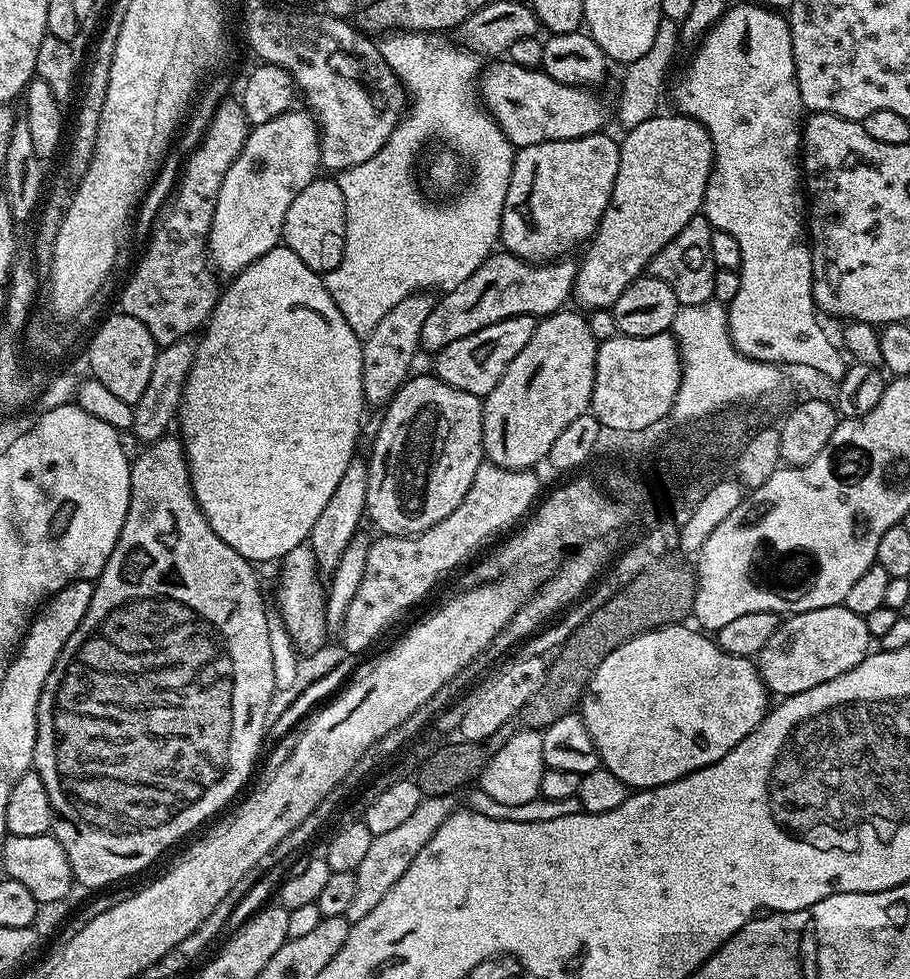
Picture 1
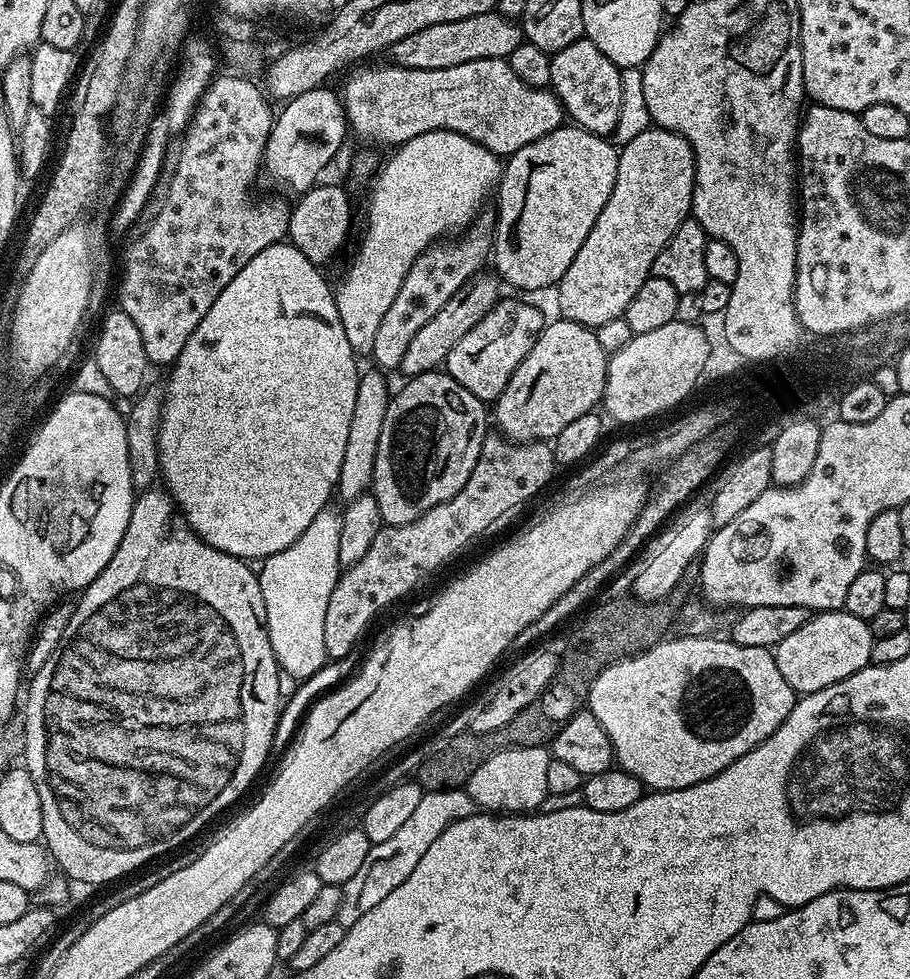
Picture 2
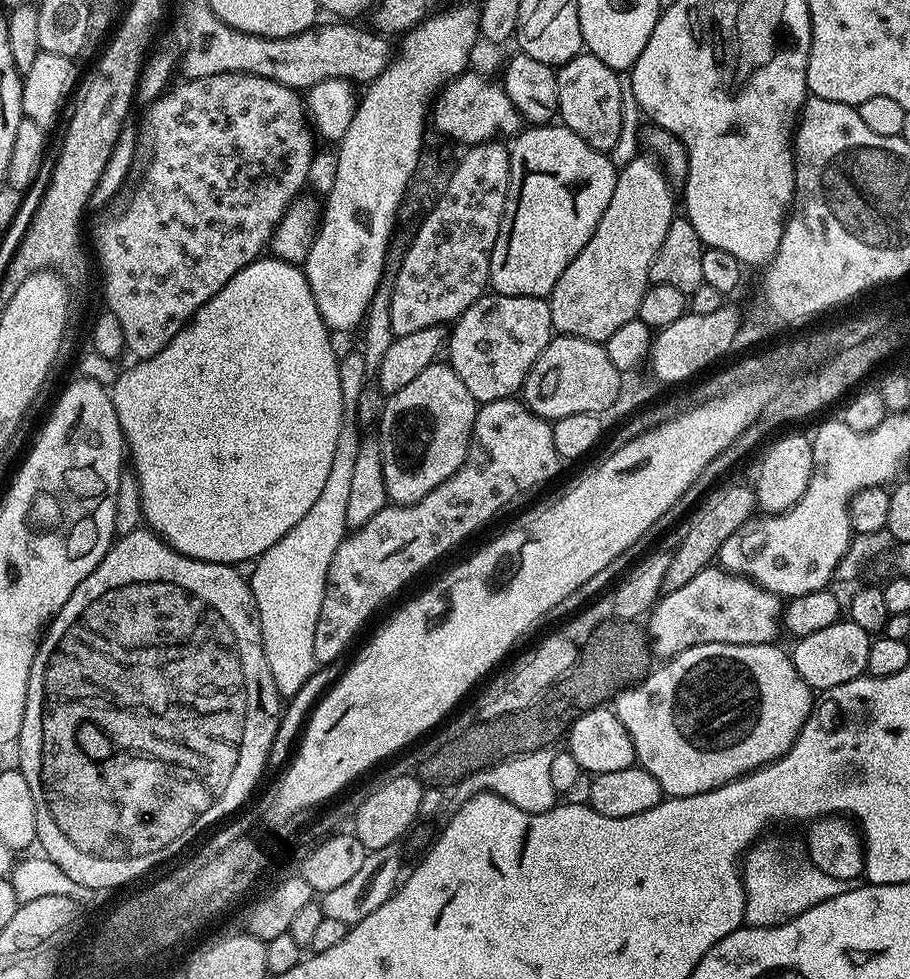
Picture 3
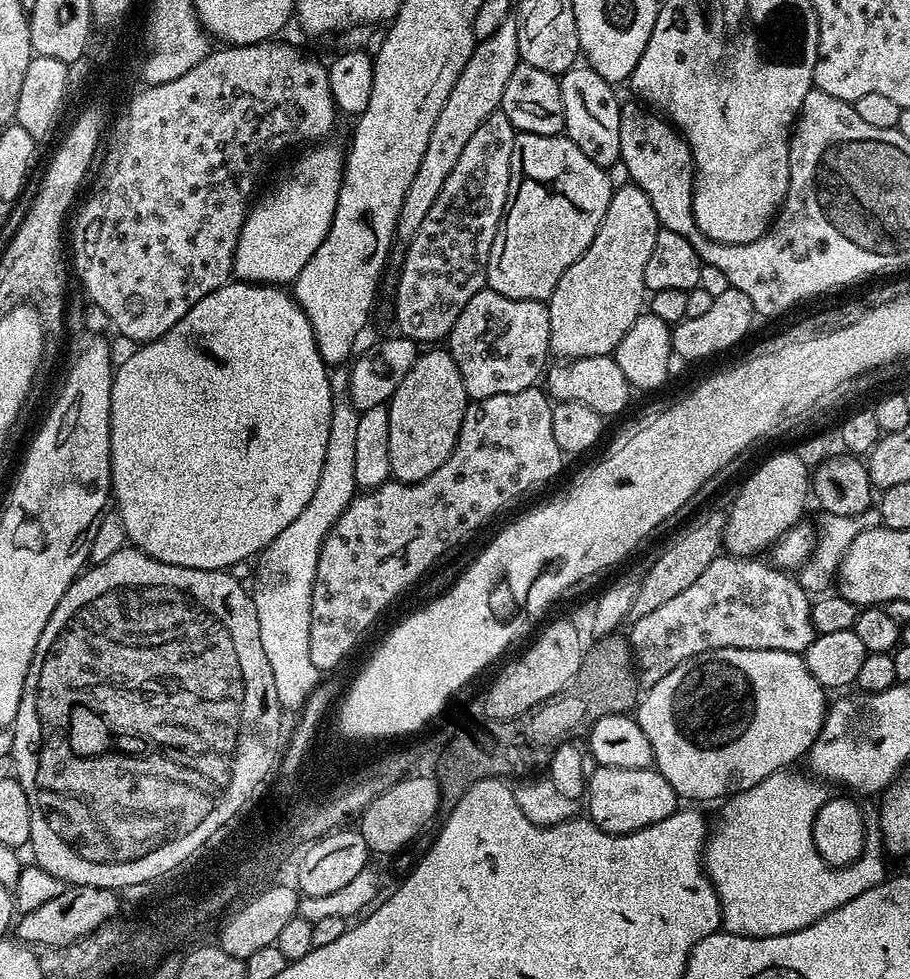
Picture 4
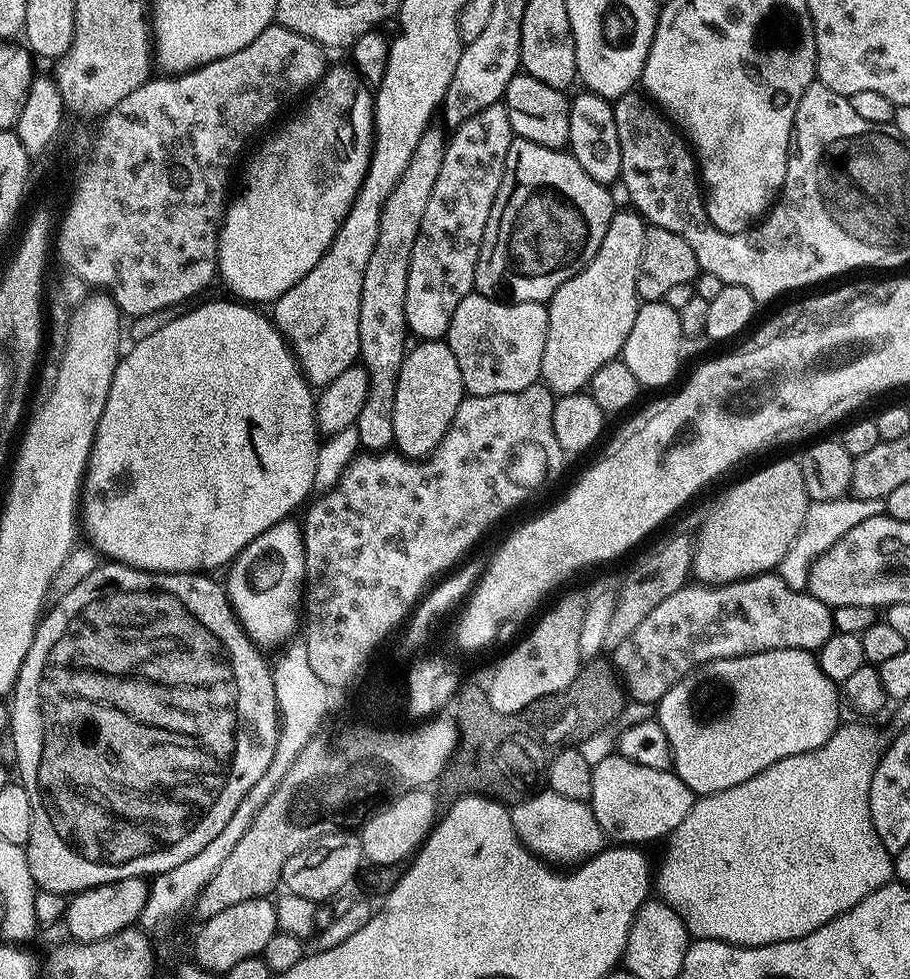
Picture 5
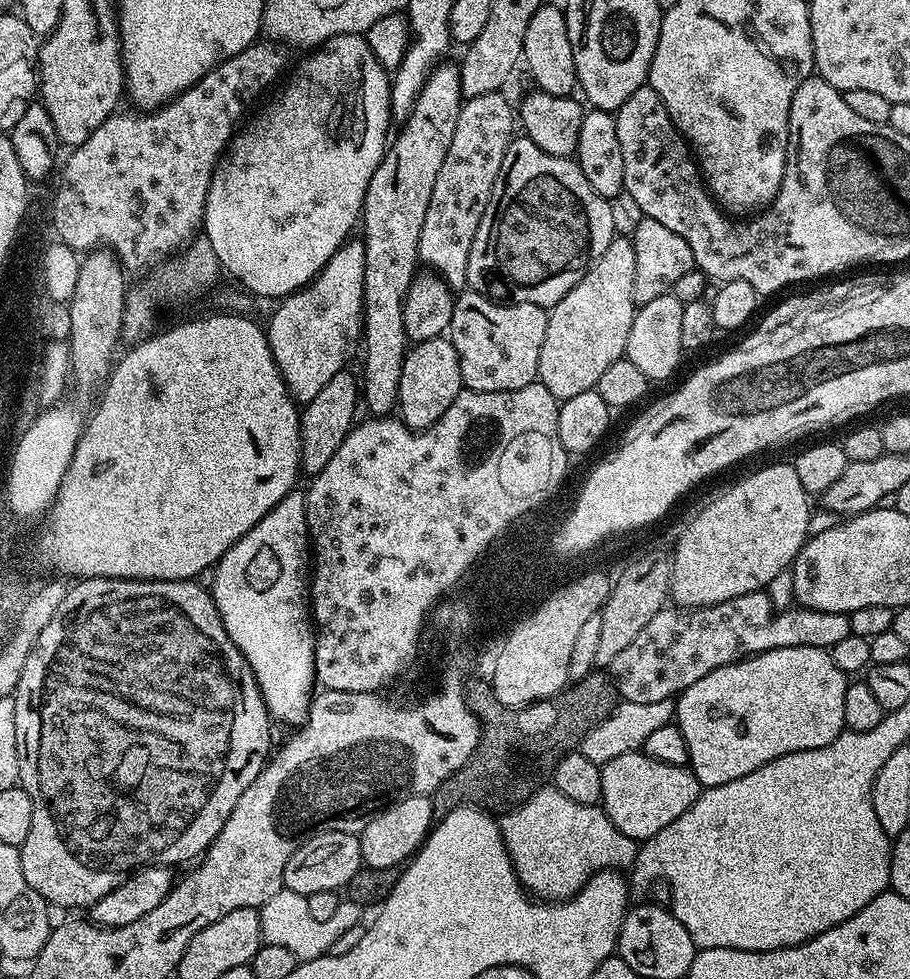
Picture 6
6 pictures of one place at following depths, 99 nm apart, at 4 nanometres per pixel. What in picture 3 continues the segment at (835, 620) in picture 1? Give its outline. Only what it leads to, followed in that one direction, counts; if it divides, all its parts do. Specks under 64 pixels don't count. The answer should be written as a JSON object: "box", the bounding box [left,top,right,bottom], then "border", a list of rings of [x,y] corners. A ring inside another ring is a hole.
{"box":[790,618,873,690],"border":[[[847,618],[840,619],[834,626],[826,626],[826,630],[817,630],[814,634],[806,634],[795,641],[790,648],[790,655],[798,674],[813,690],[823,690],[842,686],[854,678],[865,675],[868,671],[866,658],[870,658],[870,646],[873,637],[862,626],[854,626]]]}

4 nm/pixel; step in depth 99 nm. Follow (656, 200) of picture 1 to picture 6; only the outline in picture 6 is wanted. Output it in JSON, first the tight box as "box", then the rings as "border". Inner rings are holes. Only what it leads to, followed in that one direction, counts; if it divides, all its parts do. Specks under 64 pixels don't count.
{"box":[536,235,637,402],"border":[[[617,235],[606,246],[606,250],[596,259],[580,281],[565,294],[548,312],[546,322],[546,338],[542,338],[542,350],[538,358],[536,371],[539,383],[554,394],[557,401],[563,402],[574,398],[574,394],[593,391],[602,378],[606,366],[625,355],[624,347],[630,334],[630,326],[634,315],[632,304],[632,283],[637,283],[636,263],[634,262],[634,246],[627,235]]]}

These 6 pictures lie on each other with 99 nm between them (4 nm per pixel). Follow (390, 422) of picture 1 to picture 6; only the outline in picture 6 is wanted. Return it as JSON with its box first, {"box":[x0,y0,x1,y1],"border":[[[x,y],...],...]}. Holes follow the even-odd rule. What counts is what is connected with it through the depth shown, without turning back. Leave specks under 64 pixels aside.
{"box":[398,335,462,430],"border":[[[443,335],[432,340],[417,340],[405,351],[402,362],[402,378],[398,386],[398,416],[408,428],[417,430],[430,427],[458,398],[462,391],[460,363],[451,339]]]}

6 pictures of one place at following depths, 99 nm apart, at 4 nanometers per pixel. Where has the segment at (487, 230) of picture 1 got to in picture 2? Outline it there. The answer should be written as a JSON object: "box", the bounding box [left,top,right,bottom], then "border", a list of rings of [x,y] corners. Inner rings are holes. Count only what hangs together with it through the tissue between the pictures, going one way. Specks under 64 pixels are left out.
{"box":[334,130,502,358],"border":[[[430,130],[426,134],[418,134],[418,138],[410,138],[406,143],[399,145],[393,152],[396,153],[385,164],[383,161],[371,177],[372,189],[368,192],[368,213],[364,216],[364,233],[360,236],[360,245],[357,246],[356,253],[353,254],[352,261],[349,262],[348,269],[345,270],[344,277],[340,280],[340,285],[337,283],[334,288],[336,305],[338,306],[338,318],[342,318],[342,330],[346,330],[346,339],[350,341],[350,346],[355,350],[357,357],[360,358],[371,357],[372,347],[374,346],[374,334],[378,334],[378,325],[381,324],[386,310],[390,310],[390,302],[394,302],[394,298],[398,296],[398,286],[402,286],[402,278],[406,276],[410,266],[414,266],[416,259],[430,245],[437,243],[437,241],[447,237],[449,234],[459,233],[471,224],[481,211],[482,205],[480,203],[487,198],[488,191],[491,188],[493,191],[497,187],[502,175],[501,157],[496,156],[490,150],[486,150],[486,146],[482,146],[462,134],[454,134],[450,130]]]}

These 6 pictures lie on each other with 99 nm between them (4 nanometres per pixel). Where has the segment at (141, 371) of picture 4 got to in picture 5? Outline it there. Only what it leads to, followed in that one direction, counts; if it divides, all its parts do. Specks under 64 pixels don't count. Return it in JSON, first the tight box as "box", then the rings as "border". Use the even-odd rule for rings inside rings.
{"box":[82,298,322,574],"border":[[[227,298],[228,300],[208,300],[205,304],[200,304],[197,308],[192,308],[189,312],[184,312],[181,316],[176,316],[173,320],[165,322],[161,328],[153,330],[149,336],[144,336],[132,349],[125,351],[120,357],[120,361],[116,364],[114,370],[114,378],[110,382],[110,394],[106,394],[106,406],[102,410],[102,418],[98,422],[98,430],[94,438],[94,446],[90,452],[88,459],[88,469],[84,475],[84,490],[82,493],[82,532],[89,536],[91,547],[95,548],[101,557],[107,558],[109,561],[117,564],[129,564],[132,568],[141,568],[147,572],[198,572],[201,574],[211,573],[211,568],[223,569],[236,559],[239,552],[251,542],[254,538],[258,538],[258,534],[262,534],[266,530],[270,530],[270,526],[274,526],[278,522],[289,519],[293,515],[292,511],[303,505],[305,501],[313,495],[314,492],[314,470],[318,461],[318,450],[321,446],[322,436],[316,426],[316,396],[314,395],[313,385],[308,383],[304,371],[300,369],[300,364],[296,360],[296,355],[292,353],[292,349],[288,346],[288,341],[284,339],[280,329],[267,315],[264,316],[259,307],[253,306],[247,302],[241,302],[235,298]]]}

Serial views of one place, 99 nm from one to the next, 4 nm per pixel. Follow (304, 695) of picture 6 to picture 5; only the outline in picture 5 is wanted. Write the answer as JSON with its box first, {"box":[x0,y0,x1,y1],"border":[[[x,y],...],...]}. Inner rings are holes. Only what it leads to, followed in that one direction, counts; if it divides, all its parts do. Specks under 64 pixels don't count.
{"box":[226,518,304,650],"border":[[[289,518],[270,526],[254,538],[227,565],[226,587],[236,619],[261,649],[269,650],[283,632],[299,625],[302,620],[304,578],[304,534],[299,523]]]}

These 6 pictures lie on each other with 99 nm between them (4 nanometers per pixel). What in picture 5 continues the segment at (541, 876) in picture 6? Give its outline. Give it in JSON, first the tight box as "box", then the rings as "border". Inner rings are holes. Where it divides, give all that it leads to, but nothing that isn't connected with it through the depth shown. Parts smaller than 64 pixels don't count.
{"box":[510,790,605,866],"border":[[[551,790],[543,791],[533,791],[515,801],[510,808],[516,837],[535,856],[556,866],[575,866],[605,847],[604,832],[598,826],[591,807],[585,801],[562,798],[562,794]]]}

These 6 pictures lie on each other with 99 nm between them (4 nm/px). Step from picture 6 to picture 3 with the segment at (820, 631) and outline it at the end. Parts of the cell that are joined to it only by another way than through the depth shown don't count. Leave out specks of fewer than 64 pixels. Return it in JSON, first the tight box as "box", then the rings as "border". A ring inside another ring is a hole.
{"box":[646,566,782,661],"border":[[[709,566],[694,574],[694,578],[686,582],[686,586],[678,586],[678,590],[673,592],[664,592],[656,601],[656,605],[646,617],[648,642],[653,657],[661,661],[671,660],[673,656],[682,654],[682,650],[690,646],[702,646],[710,642],[770,644],[781,639],[779,636],[782,636],[782,632],[778,627],[778,617],[781,612],[781,597],[775,596],[770,590],[760,588],[751,580],[731,575],[719,566]]]}

